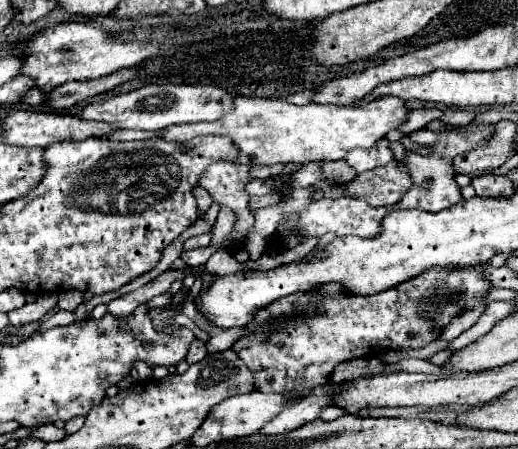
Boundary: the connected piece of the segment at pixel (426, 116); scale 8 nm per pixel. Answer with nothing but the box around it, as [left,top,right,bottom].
[401,107,443,133]

